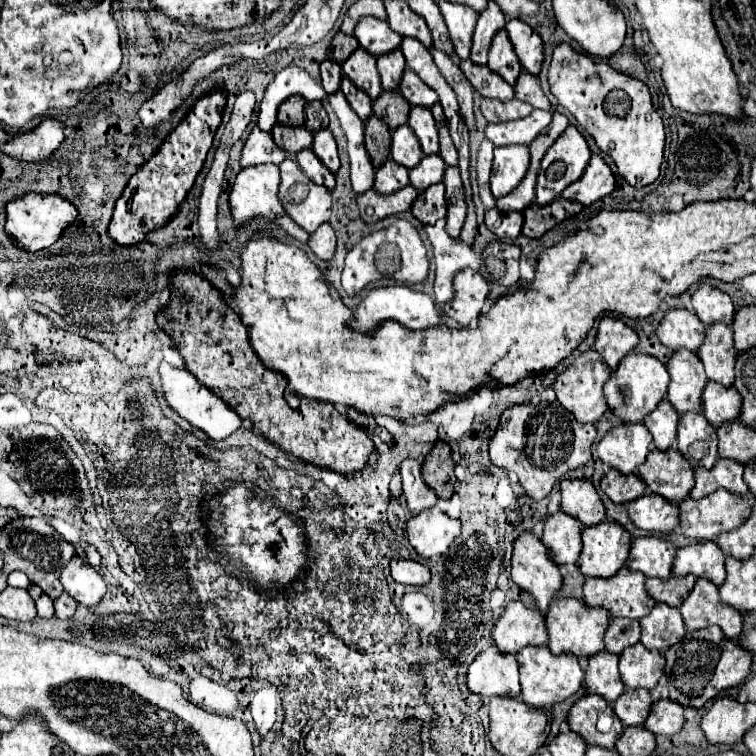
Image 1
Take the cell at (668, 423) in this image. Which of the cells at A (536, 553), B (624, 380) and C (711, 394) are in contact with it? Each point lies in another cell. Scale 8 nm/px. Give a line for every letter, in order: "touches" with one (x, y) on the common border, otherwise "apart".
A: apart
B: touches (653, 410)
C: apart

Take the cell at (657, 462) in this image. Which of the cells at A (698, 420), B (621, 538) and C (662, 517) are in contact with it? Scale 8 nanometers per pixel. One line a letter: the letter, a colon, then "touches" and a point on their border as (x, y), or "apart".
A: touches (684, 457)
B: apart
C: touches (662, 496)

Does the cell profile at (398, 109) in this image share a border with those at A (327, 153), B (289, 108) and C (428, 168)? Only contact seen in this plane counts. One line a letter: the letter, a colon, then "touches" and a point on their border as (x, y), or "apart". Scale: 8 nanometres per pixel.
A: apart
B: apart
C: apart

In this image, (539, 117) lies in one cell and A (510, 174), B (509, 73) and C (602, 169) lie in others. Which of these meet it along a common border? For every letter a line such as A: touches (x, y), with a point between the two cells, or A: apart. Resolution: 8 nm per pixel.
A: touches (511, 144)
B: apart
C: apart

